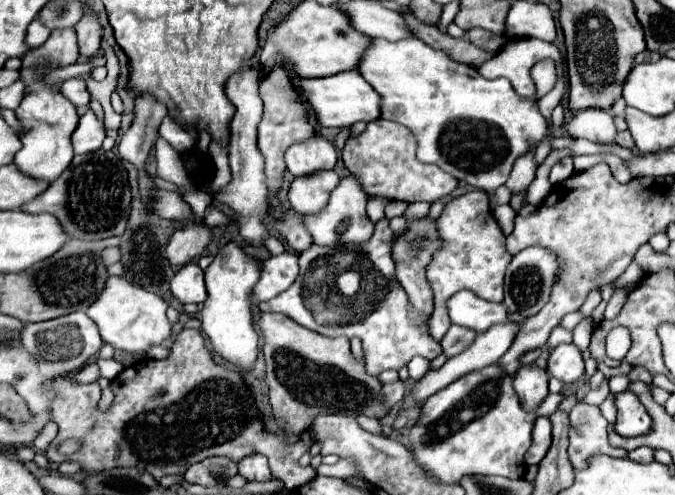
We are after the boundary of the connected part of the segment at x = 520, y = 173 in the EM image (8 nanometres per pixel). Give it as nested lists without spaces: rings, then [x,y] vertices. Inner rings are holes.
[[[534,150],[526,152],[524,156],[520,156],[516,162],[514,162],[514,168],[512,168],[512,174],[506,182],[506,186],[512,190],[512,194],[516,192],[522,192],[530,186],[530,182],[534,180],[534,174],[536,174],[536,160],[534,160]]]

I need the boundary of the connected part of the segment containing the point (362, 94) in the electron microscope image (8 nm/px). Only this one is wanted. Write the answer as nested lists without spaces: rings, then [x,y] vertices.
[[[346,70],[334,76],[326,76],[326,78],[302,80],[302,96],[314,108],[320,126],[350,128],[352,124],[360,120],[372,122],[380,118],[380,106],[378,106],[380,98],[374,92],[374,88],[360,76],[358,70]]]

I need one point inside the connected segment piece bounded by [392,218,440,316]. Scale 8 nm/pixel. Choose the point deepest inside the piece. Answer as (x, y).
(412, 251)

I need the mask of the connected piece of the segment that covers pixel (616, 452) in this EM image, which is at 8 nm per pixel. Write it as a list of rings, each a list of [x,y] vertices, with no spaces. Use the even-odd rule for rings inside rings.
[[[578,402],[570,412],[570,462],[574,470],[582,470],[586,466],[586,458],[594,454],[608,456],[628,456],[626,450],[612,448],[608,444],[606,418],[600,414],[598,406],[588,406]]]

